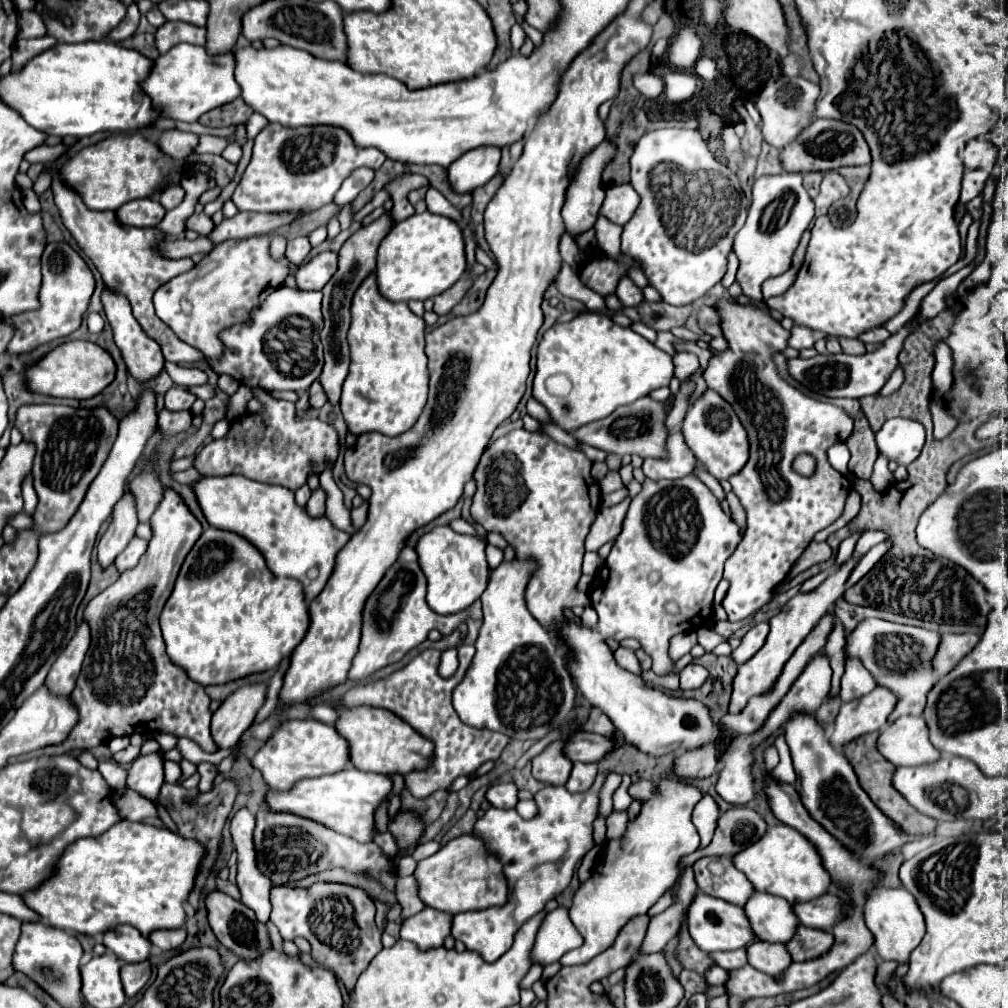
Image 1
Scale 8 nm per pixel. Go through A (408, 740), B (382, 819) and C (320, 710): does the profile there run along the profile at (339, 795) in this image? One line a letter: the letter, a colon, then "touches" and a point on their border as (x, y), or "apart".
A: touches (370, 771)
B: touches (375, 813)
C: apart

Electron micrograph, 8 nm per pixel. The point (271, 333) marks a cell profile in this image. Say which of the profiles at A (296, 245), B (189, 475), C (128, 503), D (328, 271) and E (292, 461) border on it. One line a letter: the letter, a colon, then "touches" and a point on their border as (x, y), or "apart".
A: apart
B: apart
C: apart
D: touches (308, 290)
E: touches (261, 388)

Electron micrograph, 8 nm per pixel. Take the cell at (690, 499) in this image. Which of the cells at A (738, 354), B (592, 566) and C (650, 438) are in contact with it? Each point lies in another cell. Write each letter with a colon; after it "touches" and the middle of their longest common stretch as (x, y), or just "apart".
A: touches (729, 556)
B: touches (599, 569)
C: apart

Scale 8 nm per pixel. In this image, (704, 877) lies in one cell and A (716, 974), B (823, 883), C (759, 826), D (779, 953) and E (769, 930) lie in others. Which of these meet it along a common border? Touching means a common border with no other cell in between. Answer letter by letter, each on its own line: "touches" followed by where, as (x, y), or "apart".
A: apart
B: touches (743, 873)
C: touches (712, 856)
D: apart
E: touches (749, 898)

